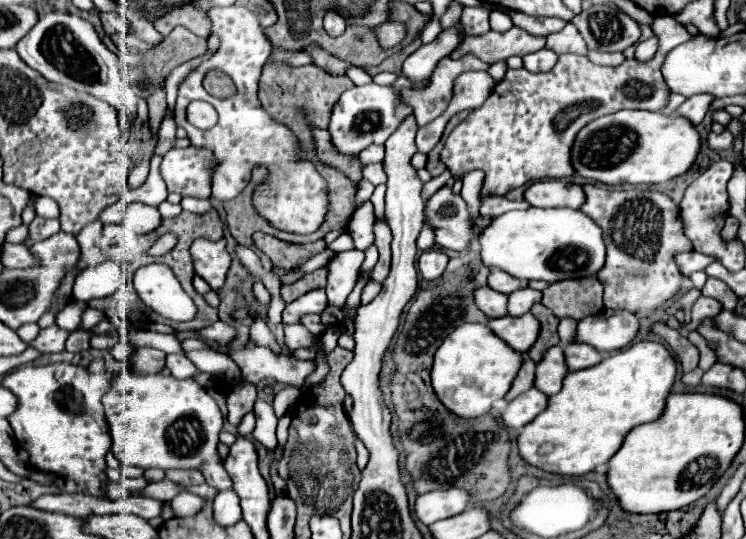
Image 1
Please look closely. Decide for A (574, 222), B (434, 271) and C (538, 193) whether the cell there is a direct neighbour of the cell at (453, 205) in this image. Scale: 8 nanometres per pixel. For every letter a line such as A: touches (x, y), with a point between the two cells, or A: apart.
A: touches (482, 228)
B: touches (441, 249)
C: apart

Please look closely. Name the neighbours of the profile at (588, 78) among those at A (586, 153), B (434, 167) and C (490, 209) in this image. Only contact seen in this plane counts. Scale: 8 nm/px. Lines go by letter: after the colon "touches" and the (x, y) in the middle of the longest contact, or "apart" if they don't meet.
A: touches (599, 117)
B: touches (441, 159)
C: touches (493, 194)

